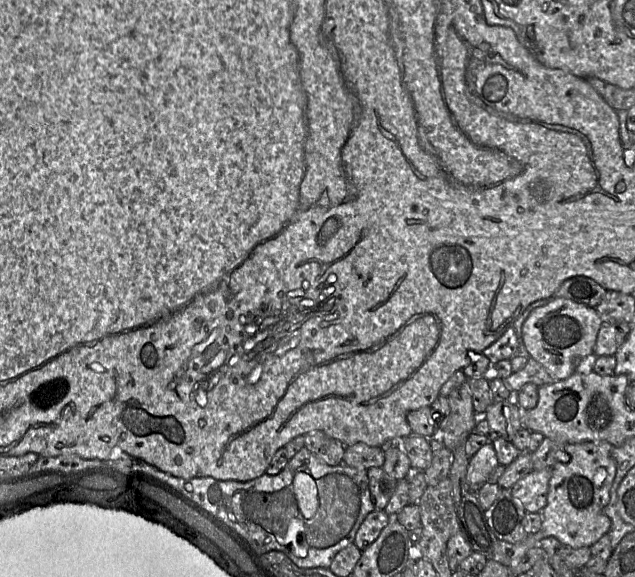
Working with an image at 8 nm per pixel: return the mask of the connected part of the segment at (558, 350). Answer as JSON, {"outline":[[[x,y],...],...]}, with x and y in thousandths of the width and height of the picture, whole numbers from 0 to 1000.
{"outline":[[[872,516],[835,542],[822,565],[824,589],[835,619],[850,629],[872,659],[880,660],[898,653],[910,629],[935,612],[948,562],[937,534],[891,516]]]}

